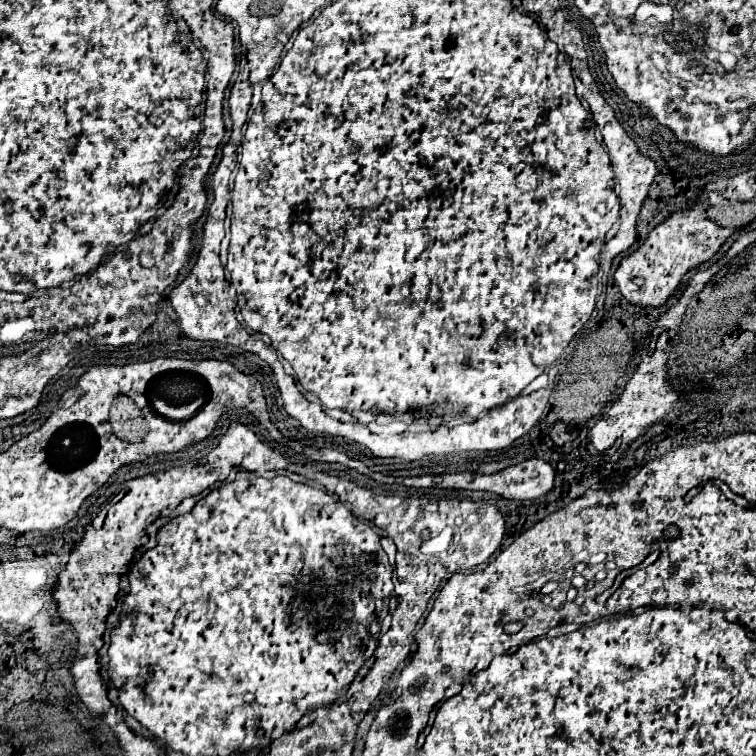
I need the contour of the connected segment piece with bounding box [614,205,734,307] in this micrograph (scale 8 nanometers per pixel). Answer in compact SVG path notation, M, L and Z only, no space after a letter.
M694 205L688 211L674 213L670 219L666 219L648 233L646 241L638 247L638 251L622 259L614 279L628 303L640 307L662 307L678 291L682 277L690 269L706 263L720 251L720 247L734 233L734 229L720 227L718 223L704 217L702 211L704 209L700 209L700 205Z

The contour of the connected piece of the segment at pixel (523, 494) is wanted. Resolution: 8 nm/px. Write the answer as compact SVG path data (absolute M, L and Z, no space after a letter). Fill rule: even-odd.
M528 459L518 465L506 467L494 475L480 475L480 473L450 473L444 475L440 489L468 489L468 491L490 491L496 493L504 499L514 499L514 501L534 501L542 495L546 495L554 487L554 469L542 461L542 459Z

